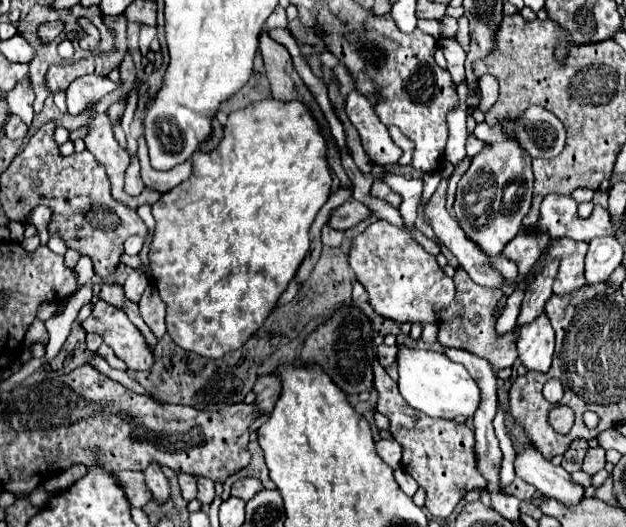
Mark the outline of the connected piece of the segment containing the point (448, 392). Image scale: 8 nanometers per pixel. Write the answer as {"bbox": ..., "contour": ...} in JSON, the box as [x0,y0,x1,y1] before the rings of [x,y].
{"bbox":[398,347,480,419],"contour":[[[398,347],[398,387],[406,403],[430,417],[452,419],[458,415],[472,417],[480,403],[480,389],[464,365],[450,361],[444,353],[432,349]]]}

